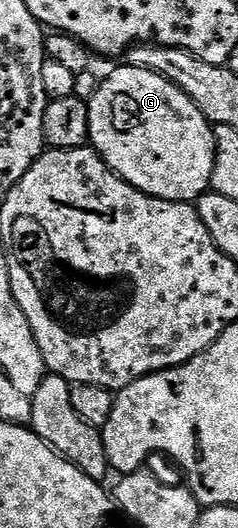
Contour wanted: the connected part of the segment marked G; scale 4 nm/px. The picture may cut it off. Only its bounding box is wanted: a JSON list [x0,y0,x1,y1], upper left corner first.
[87,64,216,203]

